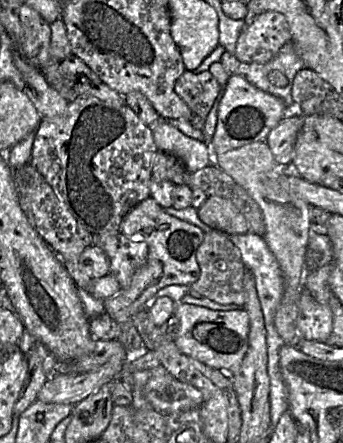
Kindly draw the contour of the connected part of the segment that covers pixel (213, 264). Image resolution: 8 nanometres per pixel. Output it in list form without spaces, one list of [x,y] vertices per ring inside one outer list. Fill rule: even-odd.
[[[215,229],[205,233],[197,249],[196,259],[200,268],[200,276],[196,282],[190,285],[192,290],[218,304],[239,306],[245,304],[244,275],[246,267],[242,261],[240,250],[225,233]]]

